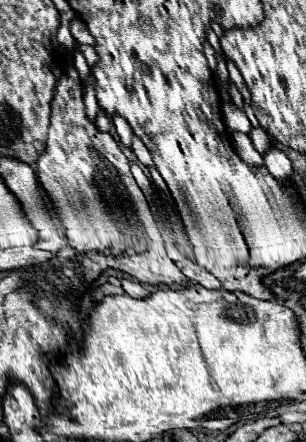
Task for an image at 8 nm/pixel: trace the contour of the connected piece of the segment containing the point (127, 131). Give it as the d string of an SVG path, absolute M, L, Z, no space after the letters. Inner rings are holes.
M113 116L113 126L115 126L115 138L123 144L123 146L131 146L131 138L133 138L133 130L131 126L121 118L121 116Z

